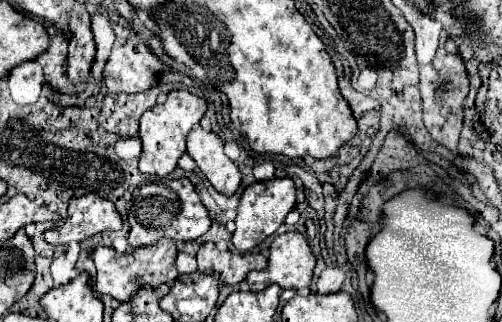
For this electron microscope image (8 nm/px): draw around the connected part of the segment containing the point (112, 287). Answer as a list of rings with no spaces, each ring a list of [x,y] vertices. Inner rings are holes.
[[[162,238],[152,246],[138,248],[130,254],[118,254],[114,248],[98,246],[92,254],[92,260],[96,264],[98,276],[96,276],[96,292],[98,294],[108,294],[116,298],[118,302],[128,302],[134,292],[148,284],[148,286],[160,286],[160,284],[172,284],[178,278],[178,270],[174,266],[174,256],[176,256],[176,246],[172,240]]]

